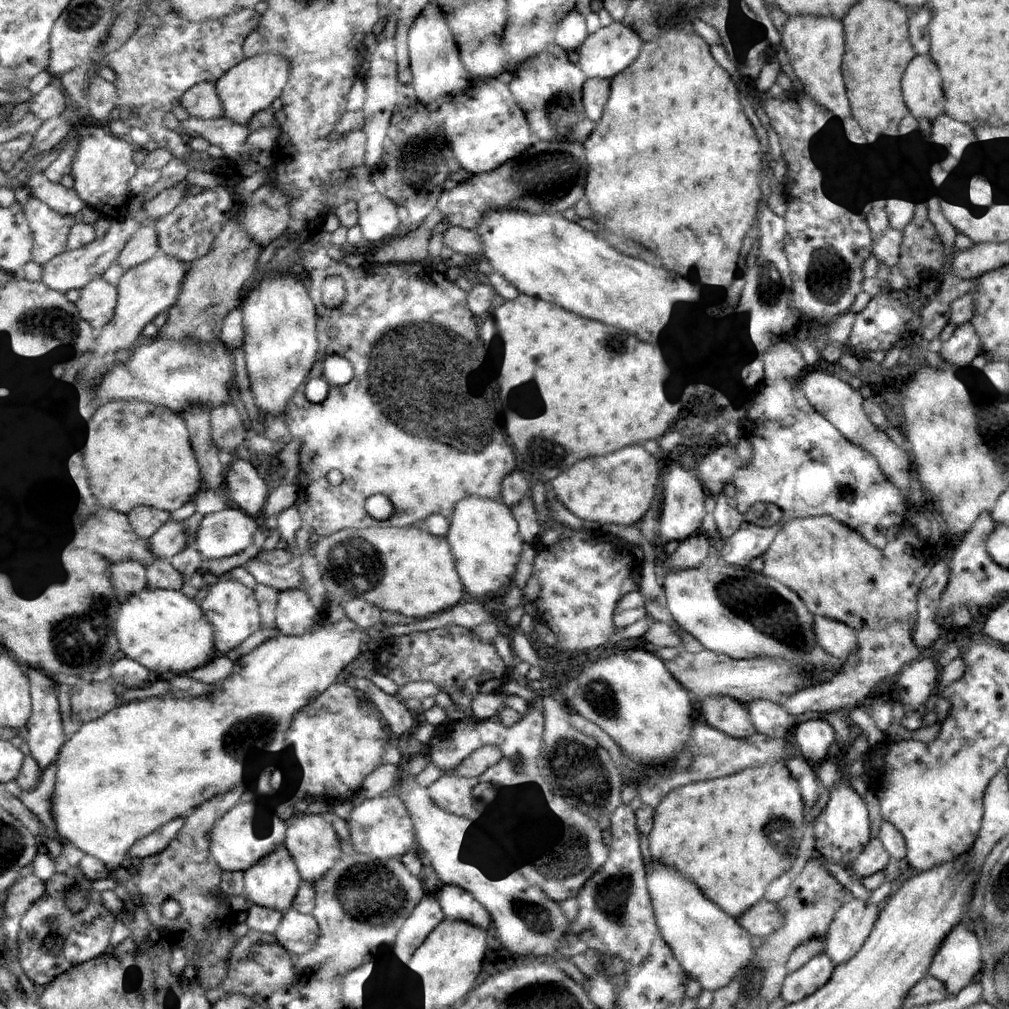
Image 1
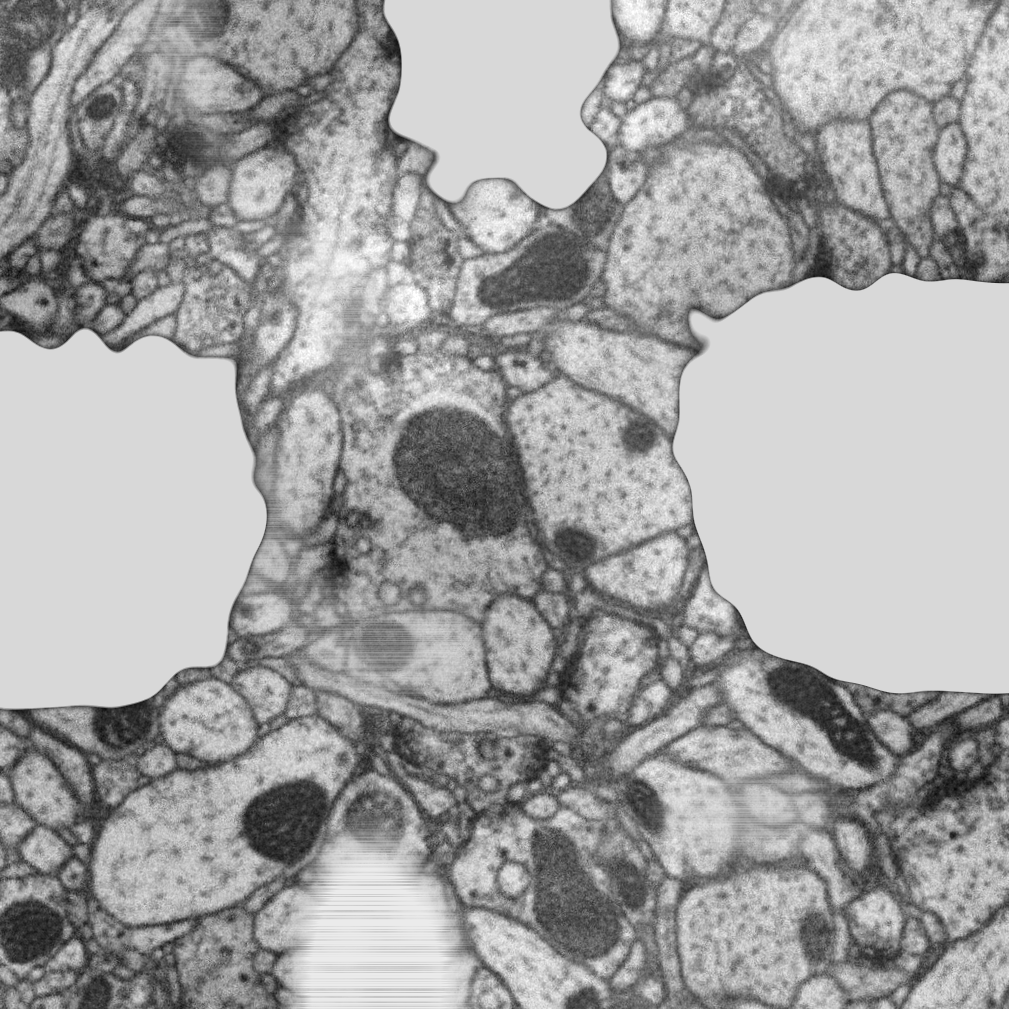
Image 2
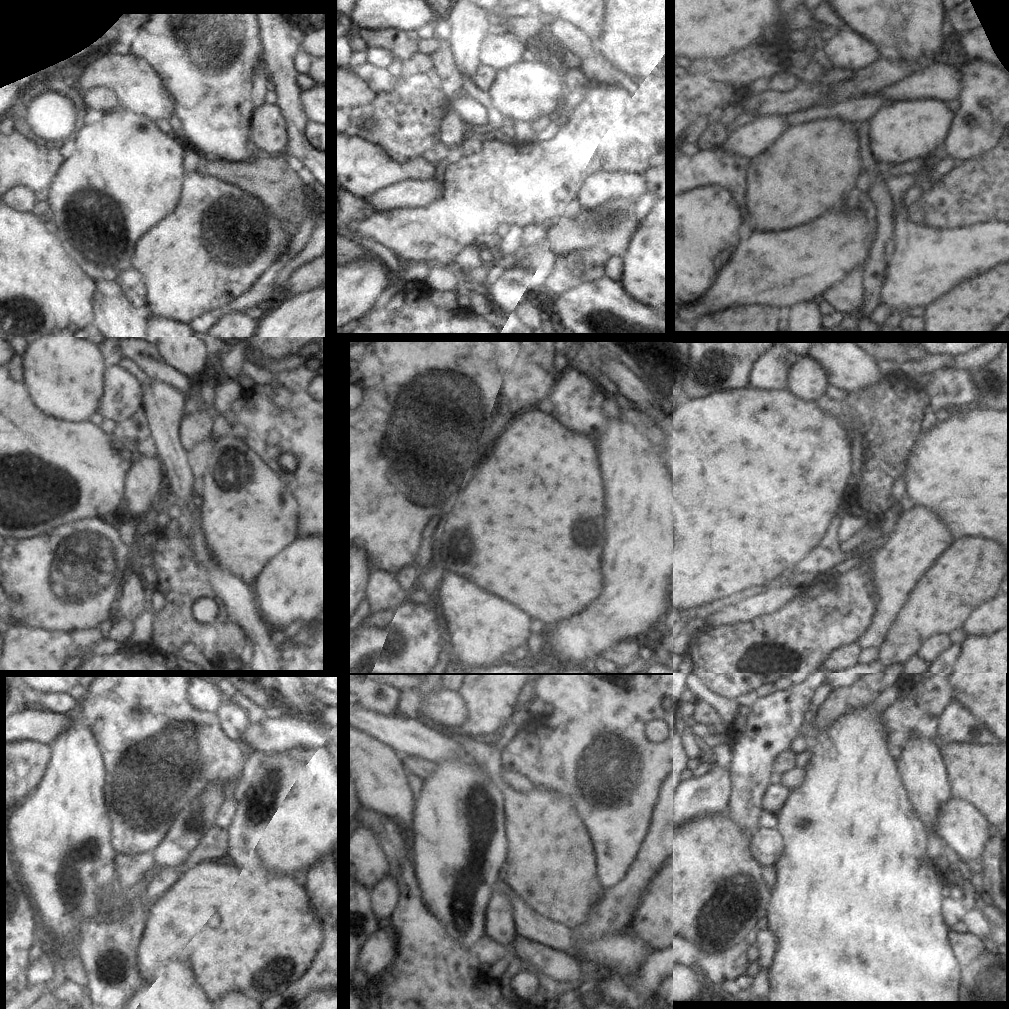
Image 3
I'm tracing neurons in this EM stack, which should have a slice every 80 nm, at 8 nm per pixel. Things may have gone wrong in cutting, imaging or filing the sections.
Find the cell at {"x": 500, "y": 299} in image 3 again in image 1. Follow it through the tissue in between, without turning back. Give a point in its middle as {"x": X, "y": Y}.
{"x": 378, "y": 217}

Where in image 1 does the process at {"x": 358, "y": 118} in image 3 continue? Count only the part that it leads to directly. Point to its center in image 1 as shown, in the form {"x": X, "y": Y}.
{"x": 188, "y": 234}

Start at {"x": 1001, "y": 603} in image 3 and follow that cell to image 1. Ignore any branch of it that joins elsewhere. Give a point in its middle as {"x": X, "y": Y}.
{"x": 923, "y": 91}

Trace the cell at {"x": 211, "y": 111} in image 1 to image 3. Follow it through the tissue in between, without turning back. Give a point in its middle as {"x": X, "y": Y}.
{"x": 498, "y": 52}

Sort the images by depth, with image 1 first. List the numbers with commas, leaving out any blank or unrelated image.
1, 2, 3

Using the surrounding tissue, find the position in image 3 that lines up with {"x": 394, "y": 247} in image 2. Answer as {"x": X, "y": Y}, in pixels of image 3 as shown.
{"x": 575, "y": 212}

